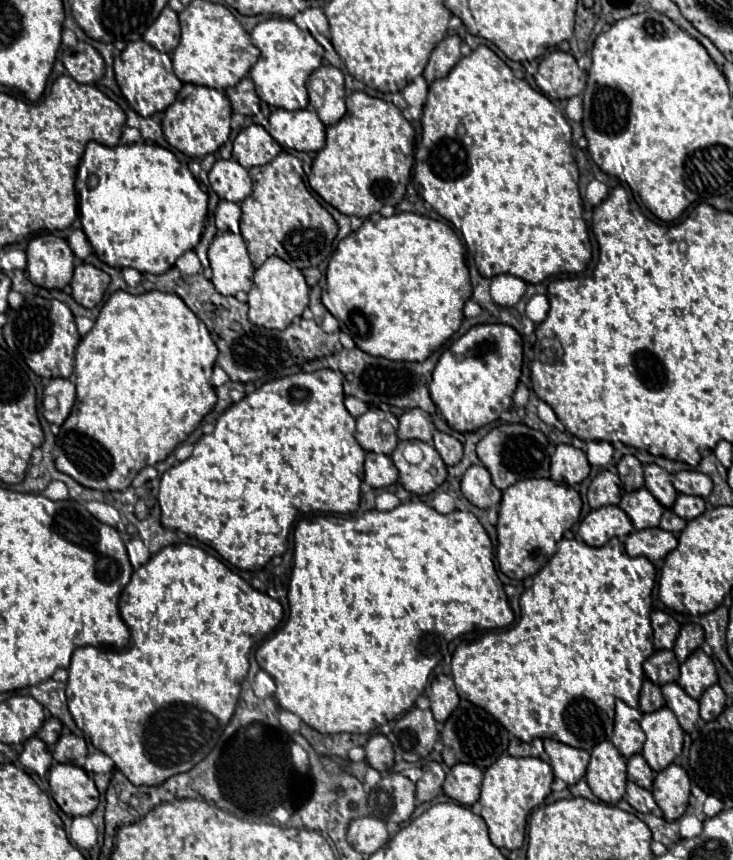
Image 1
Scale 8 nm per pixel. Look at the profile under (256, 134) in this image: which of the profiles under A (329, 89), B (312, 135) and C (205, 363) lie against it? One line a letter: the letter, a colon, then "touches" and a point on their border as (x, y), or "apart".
A: apart
B: touches (274, 139)
C: apart

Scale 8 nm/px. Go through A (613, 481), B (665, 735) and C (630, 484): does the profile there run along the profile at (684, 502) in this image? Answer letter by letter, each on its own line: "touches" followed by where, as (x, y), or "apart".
A: apart
B: apart
C: apart

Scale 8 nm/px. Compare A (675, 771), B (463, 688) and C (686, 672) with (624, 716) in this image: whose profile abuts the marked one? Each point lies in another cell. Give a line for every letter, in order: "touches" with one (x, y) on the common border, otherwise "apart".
A: apart
B: touches (614, 713)
C: apart

